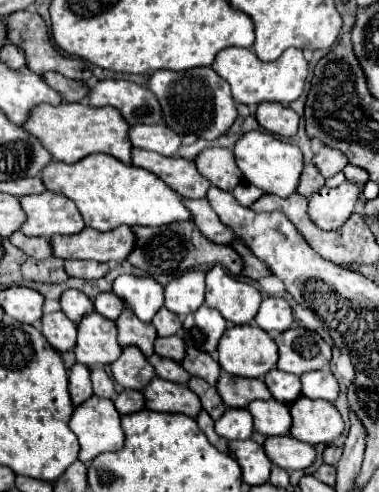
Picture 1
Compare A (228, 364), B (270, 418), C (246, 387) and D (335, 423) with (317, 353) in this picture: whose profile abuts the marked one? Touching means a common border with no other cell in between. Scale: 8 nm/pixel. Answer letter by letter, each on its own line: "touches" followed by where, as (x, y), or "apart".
A: touches (277, 348)
B: apart
C: apart
D: apart

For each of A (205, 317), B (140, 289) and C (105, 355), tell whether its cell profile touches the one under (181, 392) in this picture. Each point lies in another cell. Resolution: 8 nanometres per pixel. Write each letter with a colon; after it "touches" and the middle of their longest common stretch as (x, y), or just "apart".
A: apart
B: apart
C: apart

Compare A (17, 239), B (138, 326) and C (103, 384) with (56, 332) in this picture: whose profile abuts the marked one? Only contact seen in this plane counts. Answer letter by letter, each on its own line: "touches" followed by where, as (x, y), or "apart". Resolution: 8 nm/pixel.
A: apart
B: apart
C: apart

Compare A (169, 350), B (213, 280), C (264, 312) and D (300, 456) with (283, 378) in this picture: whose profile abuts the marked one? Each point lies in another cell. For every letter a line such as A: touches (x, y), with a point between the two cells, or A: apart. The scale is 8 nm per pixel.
A: apart
B: apart
C: apart
D: apart

